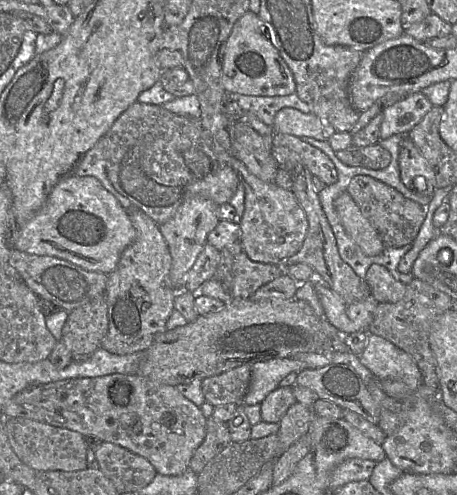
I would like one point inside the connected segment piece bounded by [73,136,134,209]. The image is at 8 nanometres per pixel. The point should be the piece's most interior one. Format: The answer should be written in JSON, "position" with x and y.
{"position":[92,163]}

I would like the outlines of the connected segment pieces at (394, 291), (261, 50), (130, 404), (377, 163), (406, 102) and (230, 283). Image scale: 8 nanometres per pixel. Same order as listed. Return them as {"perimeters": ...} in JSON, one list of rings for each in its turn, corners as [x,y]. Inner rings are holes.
{"perimeters":[[[[371,265],[366,273],[365,281],[371,295],[379,304],[397,303],[406,292],[406,285],[398,281],[383,265]]],[[[247,11],[233,26],[225,43],[221,84],[227,93],[286,96],[296,92],[293,74],[271,41],[271,28],[258,14]]],[[[115,373],[32,385],[16,393],[4,406],[2,415],[33,419],[77,431],[84,437],[94,436],[120,445],[146,458],[157,473],[167,476],[180,475],[189,468],[194,452],[205,439],[208,421],[200,407],[185,398],[176,386],[160,384],[137,373]],[[137,422],[140,423],[140,432],[134,432],[132,428]]],[[[379,143],[366,147],[350,146],[336,152],[337,158],[348,166],[360,166],[373,170],[382,170],[389,166],[391,154]]],[[[415,92],[382,110],[380,139],[408,134],[431,110],[433,104],[422,93]]],[[[240,241],[220,251],[216,278],[229,291],[233,299],[247,299],[261,286],[281,276],[285,267],[252,261]]]]}

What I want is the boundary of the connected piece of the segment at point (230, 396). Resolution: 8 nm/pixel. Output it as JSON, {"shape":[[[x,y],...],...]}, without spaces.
{"shape":[[[244,364],[202,380],[205,400],[214,407],[241,404],[249,388],[252,364]]]}

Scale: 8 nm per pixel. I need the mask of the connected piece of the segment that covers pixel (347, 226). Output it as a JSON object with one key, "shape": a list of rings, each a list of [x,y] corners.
{"shape":[[[348,191],[343,192],[335,200],[334,206],[346,233],[364,254],[376,256],[383,252],[386,246],[379,233],[361,213],[360,208]]]}

